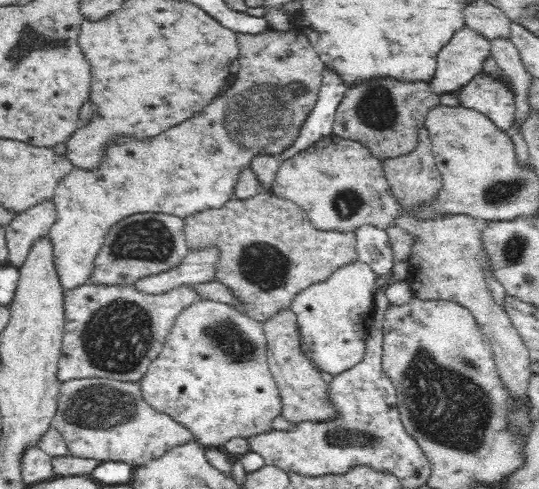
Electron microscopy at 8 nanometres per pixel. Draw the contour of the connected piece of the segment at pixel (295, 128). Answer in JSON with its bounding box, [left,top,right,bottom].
[47,28,323,290]

